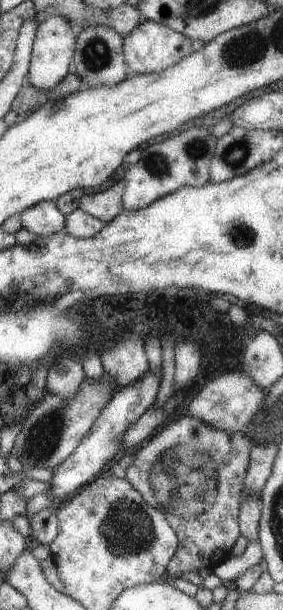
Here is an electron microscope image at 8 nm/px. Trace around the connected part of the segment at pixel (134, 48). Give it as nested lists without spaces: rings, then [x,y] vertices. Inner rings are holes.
[[[141,19],[139,25],[132,29],[124,39],[124,58],[135,74],[158,72],[176,64],[182,57],[191,53],[188,37],[151,20]]]

